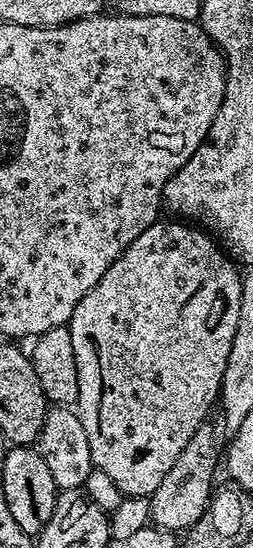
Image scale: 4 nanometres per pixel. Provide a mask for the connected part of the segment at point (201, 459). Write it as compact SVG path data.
M200 426L195 436L191 436L187 448L179 452L179 460L171 464L171 472L163 476L163 484L159 484L159 488L155 488L155 492L149 495L149 520L152 525L164 530L184 532L205 515L205 509L209 507L211 495L215 490L213 473L216 472L217 466L219 470L217 434L211 426Z

